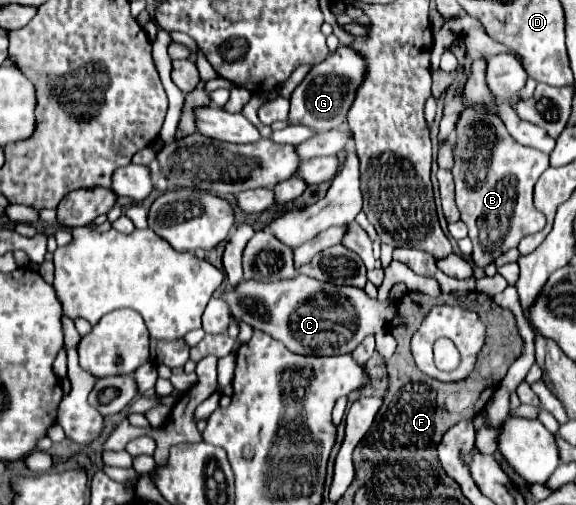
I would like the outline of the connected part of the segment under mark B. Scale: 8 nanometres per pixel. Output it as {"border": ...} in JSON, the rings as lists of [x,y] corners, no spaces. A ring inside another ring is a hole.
{"border":[[[475,60],[469,82],[465,86],[467,108],[455,128],[459,138],[459,162],[455,162],[455,194],[461,210],[461,220],[469,228],[473,242],[473,264],[485,268],[497,256],[517,248],[521,238],[543,230],[545,218],[533,206],[533,186],[549,168],[549,154],[517,144],[503,122],[483,106],[483,96],[491,98],[485,84],[485,62]]]}

